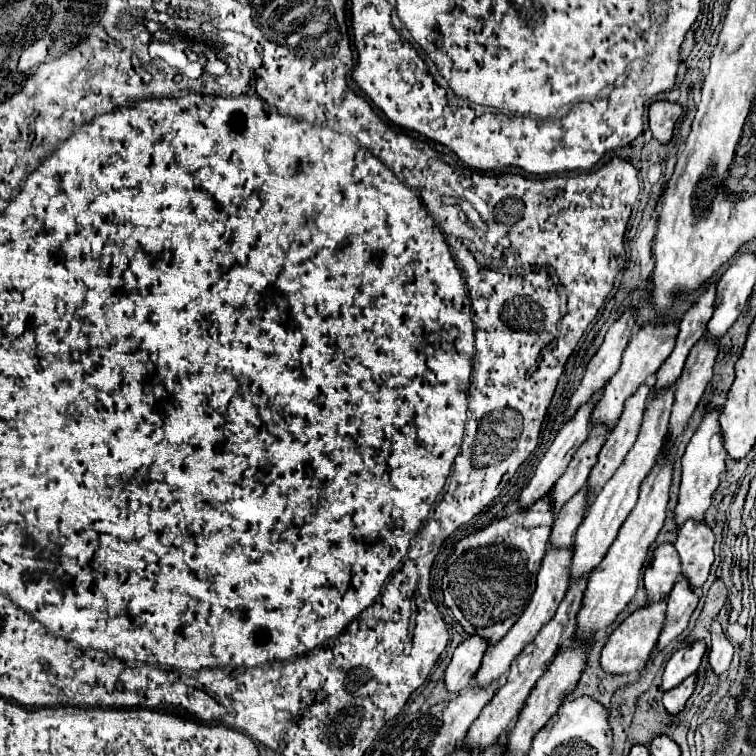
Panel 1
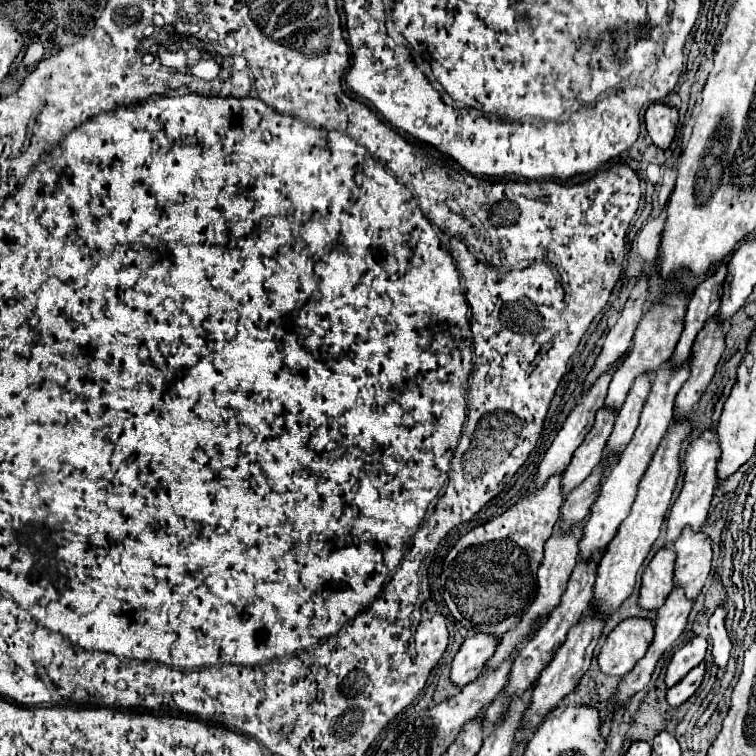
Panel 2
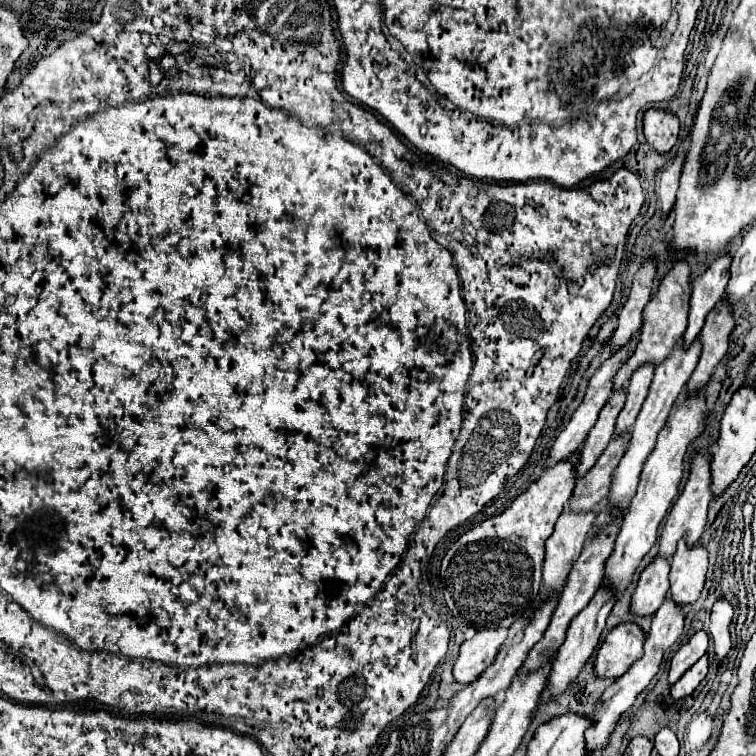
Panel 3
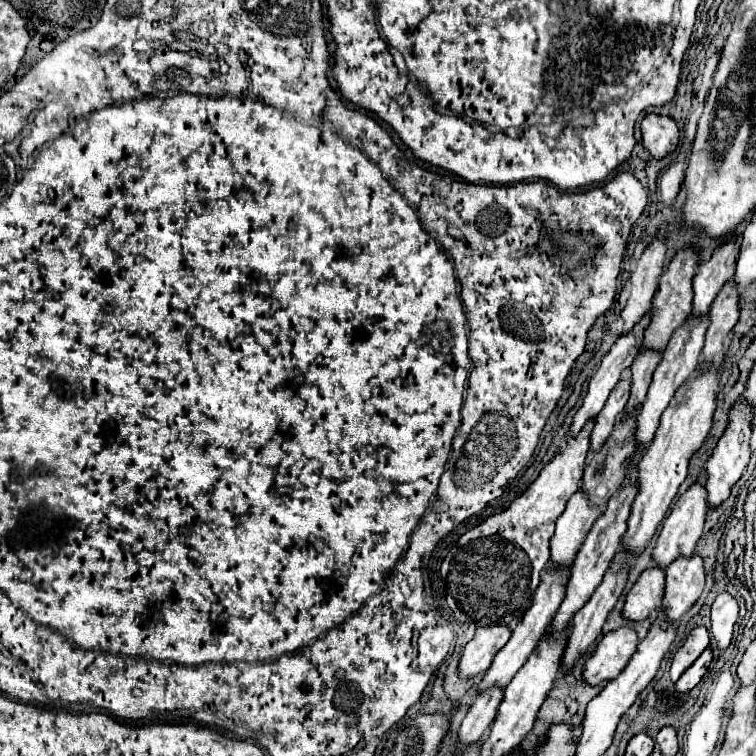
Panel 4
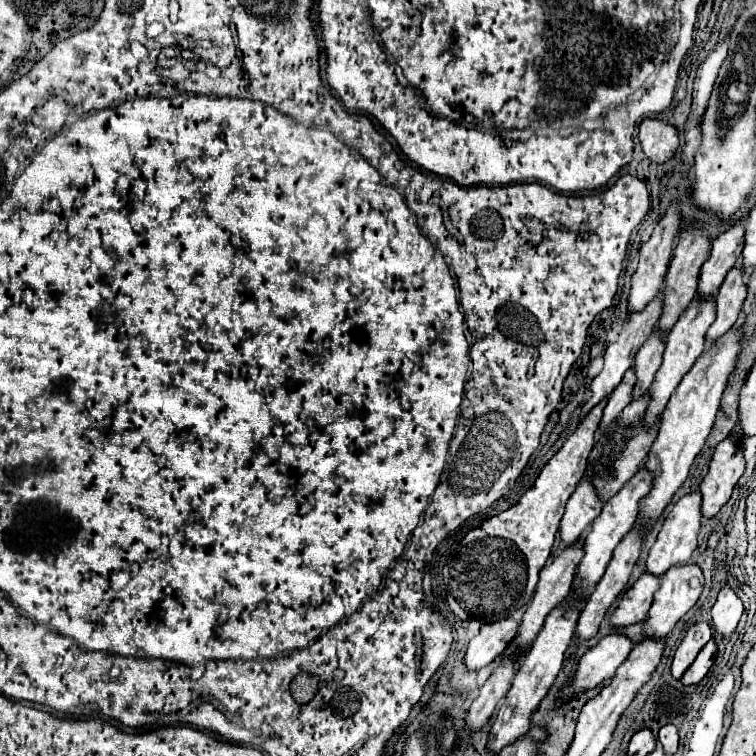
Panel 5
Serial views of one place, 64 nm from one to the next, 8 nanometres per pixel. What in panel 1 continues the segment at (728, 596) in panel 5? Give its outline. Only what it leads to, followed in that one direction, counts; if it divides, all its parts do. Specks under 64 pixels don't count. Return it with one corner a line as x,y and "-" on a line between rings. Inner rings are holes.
712,622
710,632
712,632
712,646
710,646
708,662
710,662
712,670
714,670
714,674
724,674
724,672
728,672
728,668
730,668
734,648
732,648
732,644
726,640
726,636
724,636
724,632
722,632
722,628
720,628
718,622

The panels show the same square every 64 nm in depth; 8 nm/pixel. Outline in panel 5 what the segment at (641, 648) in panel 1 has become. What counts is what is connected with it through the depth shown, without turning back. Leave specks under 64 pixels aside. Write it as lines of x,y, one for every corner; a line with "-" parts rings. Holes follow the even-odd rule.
608,634
594,648
590,648
578,662
578,672
572,678
572,684
560,692
560,698
570,698
576,692
584,692
600,686
604,680
610,680
618,666
632,652
634,642
626,634

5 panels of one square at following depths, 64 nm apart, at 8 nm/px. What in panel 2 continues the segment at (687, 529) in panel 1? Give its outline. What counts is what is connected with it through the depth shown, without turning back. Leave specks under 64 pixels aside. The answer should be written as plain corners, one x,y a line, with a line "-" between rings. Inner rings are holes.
688,526
674,542
674,550
678,554
674,570
676,586
682,586
688,598
696,598
710,574
712,540
704,532
692,532

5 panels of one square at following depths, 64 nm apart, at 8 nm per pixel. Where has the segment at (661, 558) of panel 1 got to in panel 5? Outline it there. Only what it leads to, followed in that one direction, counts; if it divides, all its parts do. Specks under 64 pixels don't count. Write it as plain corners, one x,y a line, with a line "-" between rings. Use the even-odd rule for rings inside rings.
644,572
638,582
624,594
618,608
612,612
610,622
616,628
642,622
644,616
648,616
648,608
652,606
652,596
656,588
660,586
660,576
652,576
650,572

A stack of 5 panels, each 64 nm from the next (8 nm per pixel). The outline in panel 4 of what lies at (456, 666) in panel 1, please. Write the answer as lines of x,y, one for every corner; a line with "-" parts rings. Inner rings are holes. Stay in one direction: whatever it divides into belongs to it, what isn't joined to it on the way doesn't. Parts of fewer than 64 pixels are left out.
488,626
476,628
476,636
464,646
458,676
460,678
474,678
486,672
496,656
496,652
508,642
510,628
506,626

